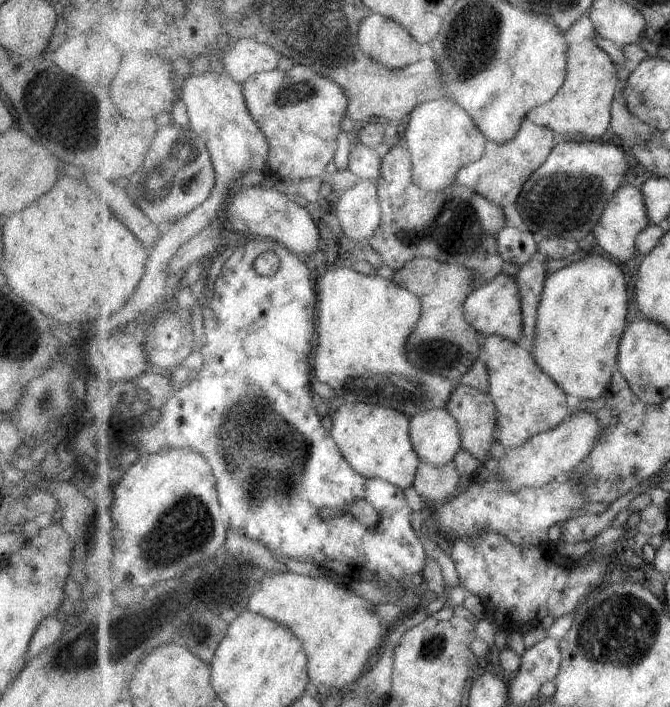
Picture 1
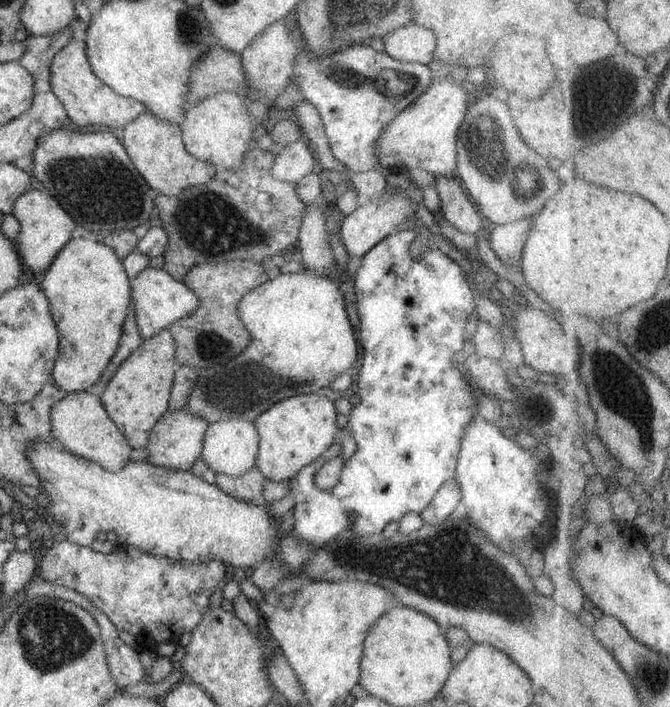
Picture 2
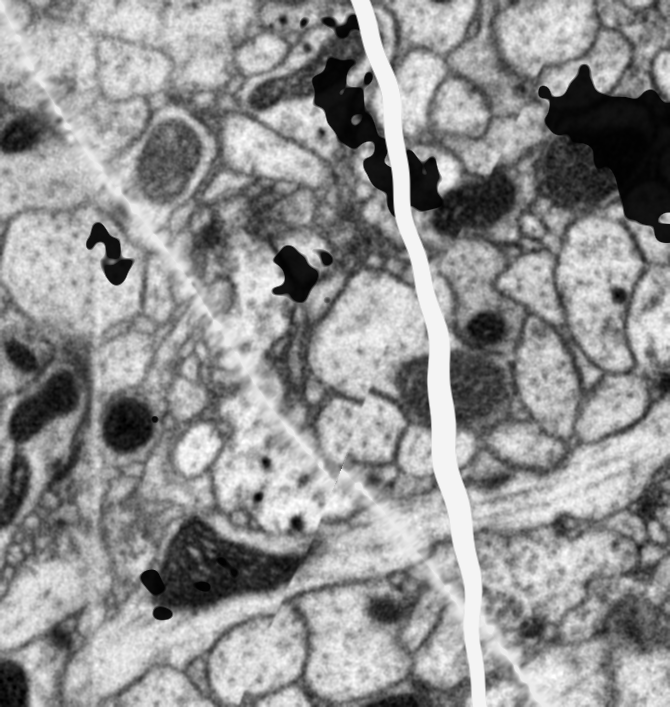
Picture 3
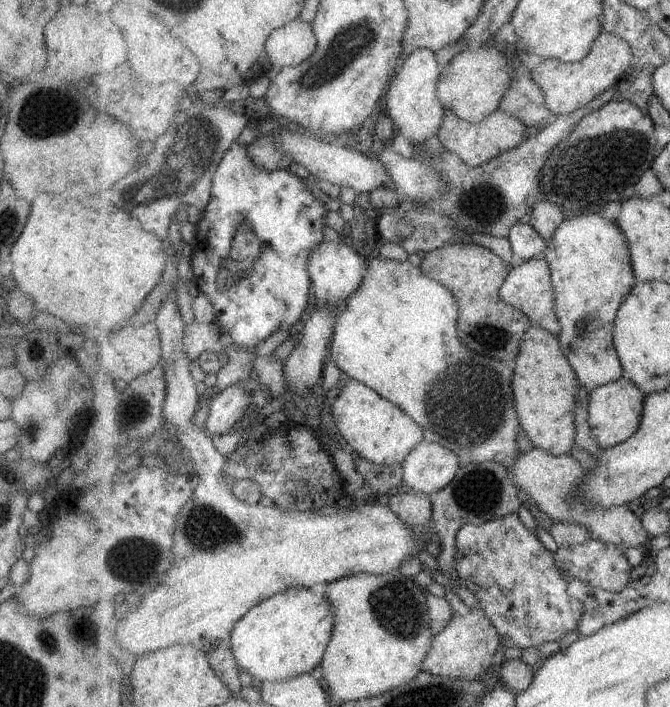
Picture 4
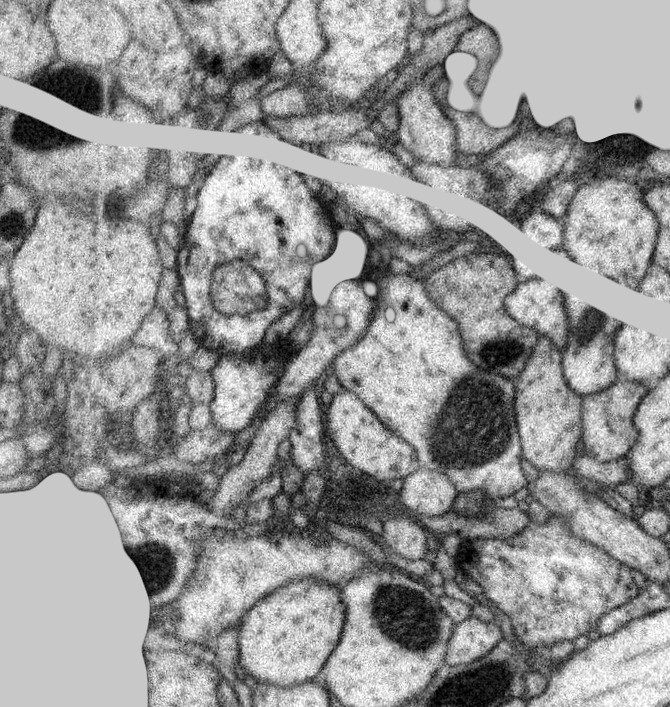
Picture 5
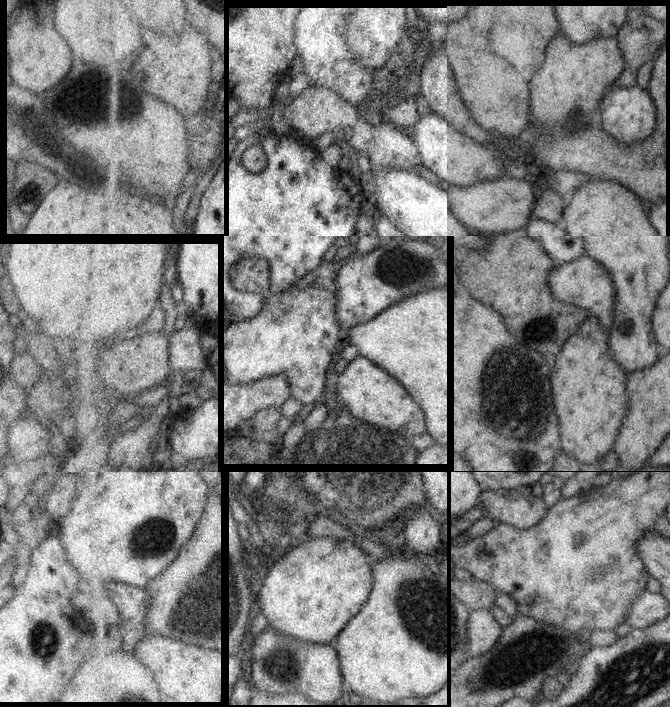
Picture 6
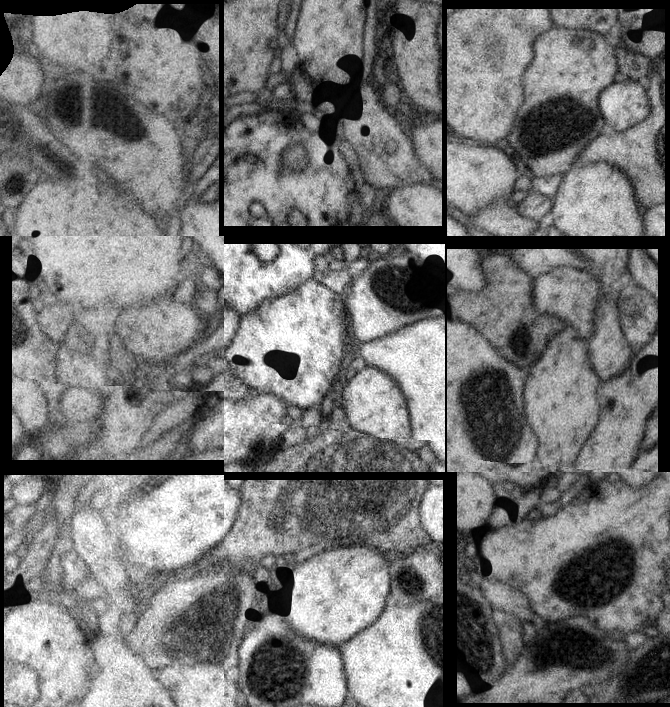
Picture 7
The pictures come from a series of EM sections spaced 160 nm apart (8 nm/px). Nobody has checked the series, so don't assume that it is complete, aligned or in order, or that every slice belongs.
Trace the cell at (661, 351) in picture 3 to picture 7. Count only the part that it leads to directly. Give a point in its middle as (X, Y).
(641, 315)

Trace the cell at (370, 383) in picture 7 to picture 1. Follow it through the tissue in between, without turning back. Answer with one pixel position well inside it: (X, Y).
(376, 440)

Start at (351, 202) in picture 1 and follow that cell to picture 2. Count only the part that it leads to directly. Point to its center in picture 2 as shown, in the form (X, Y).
(318, 259)

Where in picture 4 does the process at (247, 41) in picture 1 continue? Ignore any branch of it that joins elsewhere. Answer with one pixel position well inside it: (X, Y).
(296, 43)

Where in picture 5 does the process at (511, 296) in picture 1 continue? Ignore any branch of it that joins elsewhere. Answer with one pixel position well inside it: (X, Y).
(538, 303)

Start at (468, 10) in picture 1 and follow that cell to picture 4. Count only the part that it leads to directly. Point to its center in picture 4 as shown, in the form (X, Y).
(561, 16)

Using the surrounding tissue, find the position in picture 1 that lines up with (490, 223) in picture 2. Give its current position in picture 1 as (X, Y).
(183, 234)

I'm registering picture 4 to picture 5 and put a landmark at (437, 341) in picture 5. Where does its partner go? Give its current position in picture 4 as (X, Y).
(446, 319)

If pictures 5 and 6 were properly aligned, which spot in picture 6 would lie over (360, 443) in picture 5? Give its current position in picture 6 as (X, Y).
(365, 410)

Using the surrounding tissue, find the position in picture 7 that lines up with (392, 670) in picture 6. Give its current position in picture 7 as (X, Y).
(393, 685)

